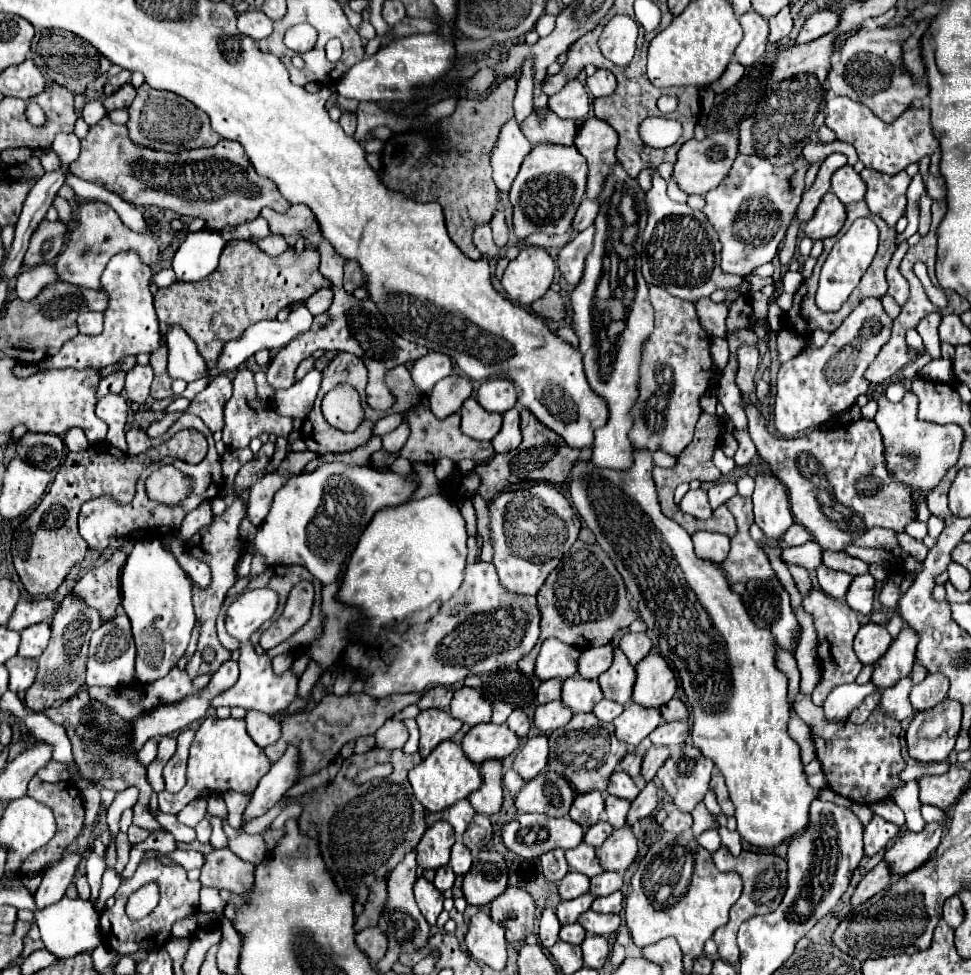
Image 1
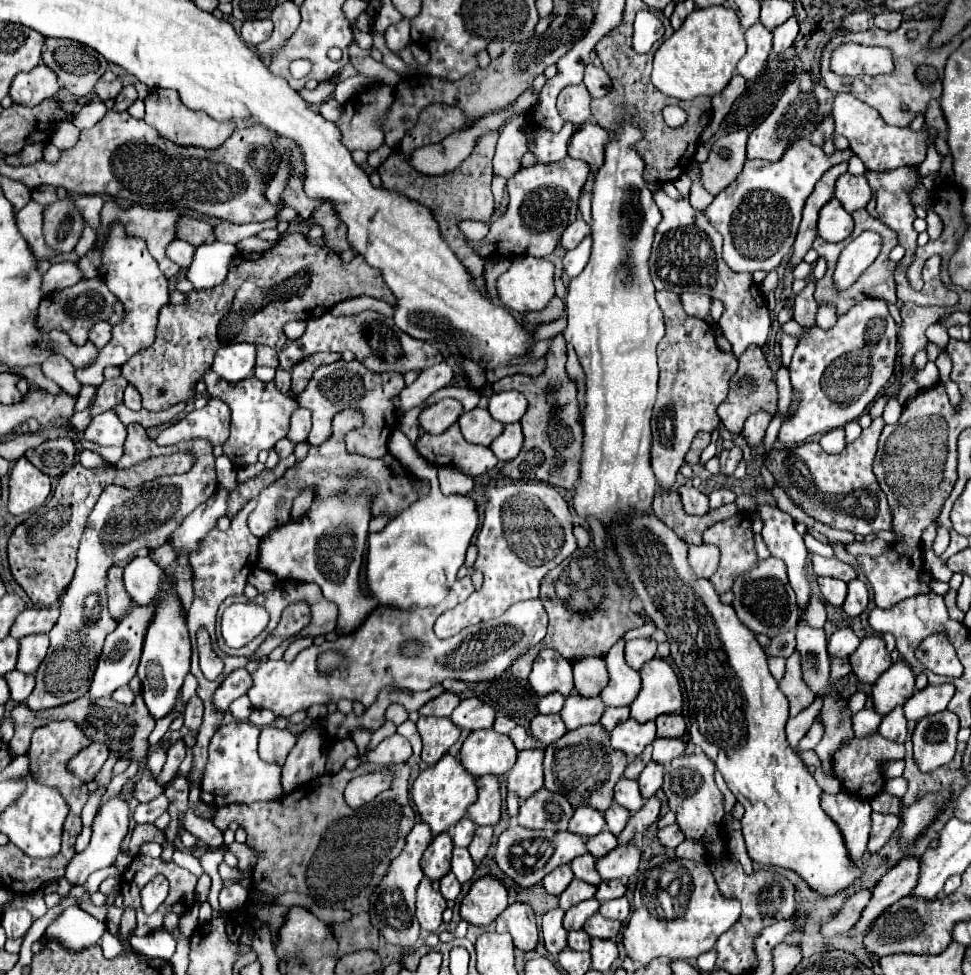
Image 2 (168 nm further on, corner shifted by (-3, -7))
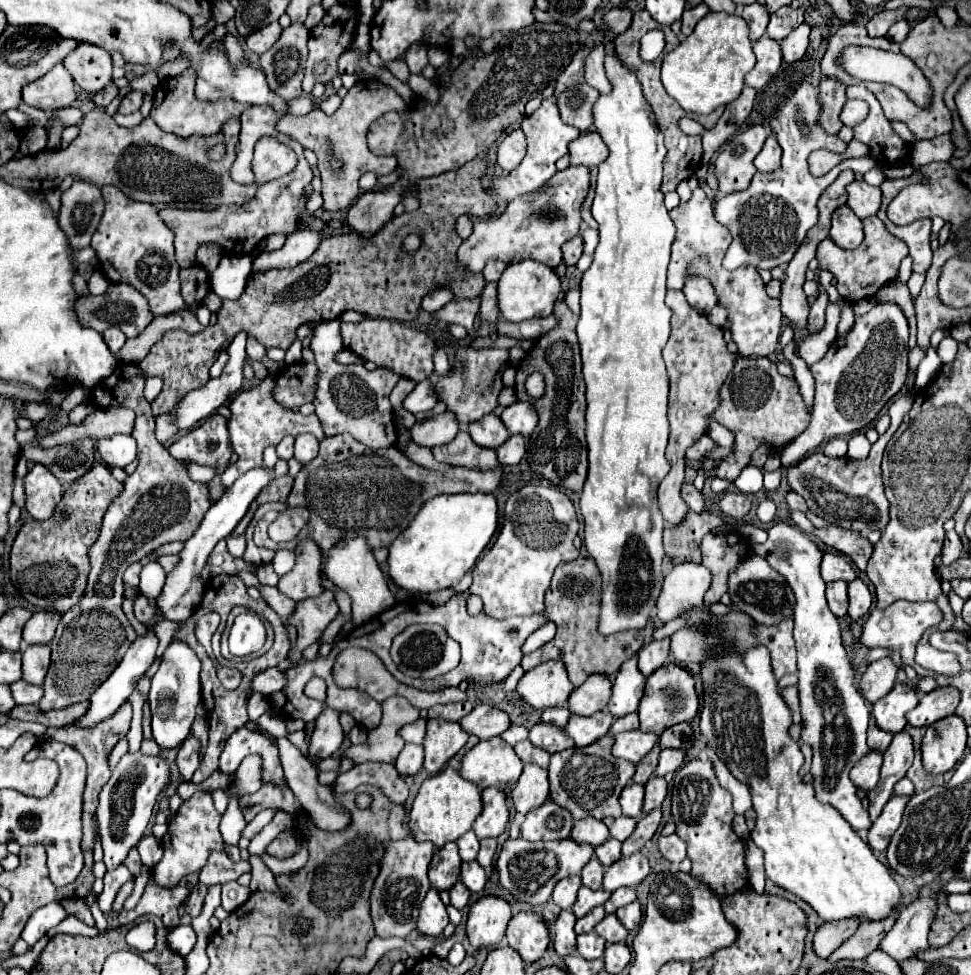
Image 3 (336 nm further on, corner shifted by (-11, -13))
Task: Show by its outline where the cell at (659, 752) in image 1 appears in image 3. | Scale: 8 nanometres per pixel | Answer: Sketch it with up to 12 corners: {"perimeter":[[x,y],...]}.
{"perimeter":[[661,777],[645,783],[643,815],[661,807],[667,783]]}

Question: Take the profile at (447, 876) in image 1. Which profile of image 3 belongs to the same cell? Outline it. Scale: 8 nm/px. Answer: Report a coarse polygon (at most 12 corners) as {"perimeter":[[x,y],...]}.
{"perimeter":[[457,881],[451,893],[451,905],[463,909],[471,891]]}

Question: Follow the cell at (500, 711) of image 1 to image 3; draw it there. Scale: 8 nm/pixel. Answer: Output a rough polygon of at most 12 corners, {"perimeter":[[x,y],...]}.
{"perimeter":[[511,725],[501,737],[509,745],[527,739],[523,725]]}

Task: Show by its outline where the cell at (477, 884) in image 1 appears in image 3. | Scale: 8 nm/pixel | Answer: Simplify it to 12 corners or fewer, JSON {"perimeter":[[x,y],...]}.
{"perimeter":[[501,897],[471,905],[467,937],[475,949],[493,949],[511,919]]}

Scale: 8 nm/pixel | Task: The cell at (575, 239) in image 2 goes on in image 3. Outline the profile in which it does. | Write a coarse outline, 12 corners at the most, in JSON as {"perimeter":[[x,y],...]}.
{"perimeter":[[577,235],[563,245],[563,263],[575,265],[583,253]]}

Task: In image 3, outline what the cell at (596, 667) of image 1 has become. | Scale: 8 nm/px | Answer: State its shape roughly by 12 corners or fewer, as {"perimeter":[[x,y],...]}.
{"perimeter":[[589,679],[571,693],[571,715],[589,717],[605,709],[611,681]]}

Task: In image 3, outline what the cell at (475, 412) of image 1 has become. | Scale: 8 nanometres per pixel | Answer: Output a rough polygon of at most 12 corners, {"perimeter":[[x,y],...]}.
{"perimeter":[[495,413],[469,425],[477,445],[497,449],[509,431]]}

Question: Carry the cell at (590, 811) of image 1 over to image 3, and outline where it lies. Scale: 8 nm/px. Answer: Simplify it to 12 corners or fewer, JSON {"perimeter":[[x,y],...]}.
{"perimeter":[[593,817],[575,821],[571,839],[593,847],[609,839],[609,829]]}

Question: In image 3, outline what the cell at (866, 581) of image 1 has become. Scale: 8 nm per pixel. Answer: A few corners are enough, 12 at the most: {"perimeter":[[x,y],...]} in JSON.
{"perimeter":[[859,577],[847,583],[849,617],[857,621],[871,607],[871,593]]}

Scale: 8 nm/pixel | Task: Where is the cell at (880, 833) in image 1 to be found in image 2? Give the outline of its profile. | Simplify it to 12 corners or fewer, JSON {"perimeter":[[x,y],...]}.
{"perimeter":[[873,813],[867,849],[875,853],[899,827],[897,815]]}

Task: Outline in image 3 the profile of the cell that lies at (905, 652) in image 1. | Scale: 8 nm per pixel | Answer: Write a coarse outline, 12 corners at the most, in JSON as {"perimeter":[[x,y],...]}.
{"perimeter":[[897,683],[873,705],[881,731],[899,733],[919,703],[911,685]]}

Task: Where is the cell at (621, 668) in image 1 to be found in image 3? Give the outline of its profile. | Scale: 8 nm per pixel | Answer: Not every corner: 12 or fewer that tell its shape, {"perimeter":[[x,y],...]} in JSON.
{"perimeter":[[637,657],[621,665],[607,705],[617,719],[637,711],[645,677]]}

